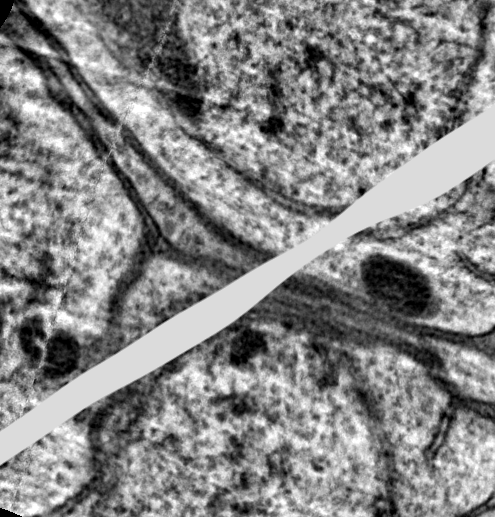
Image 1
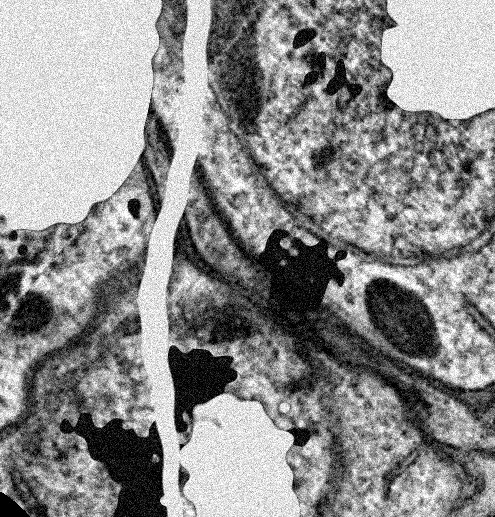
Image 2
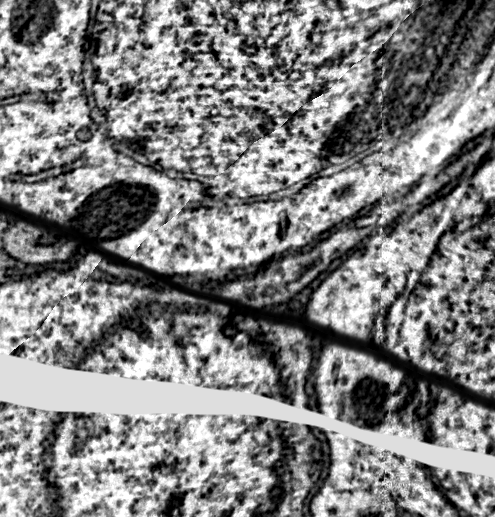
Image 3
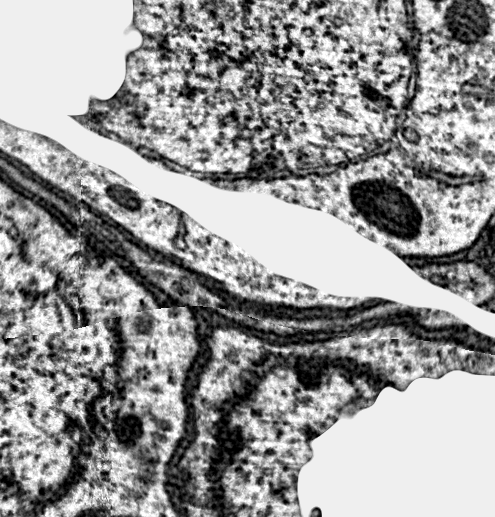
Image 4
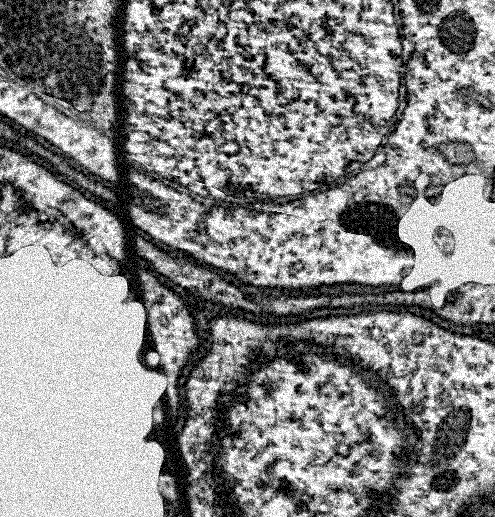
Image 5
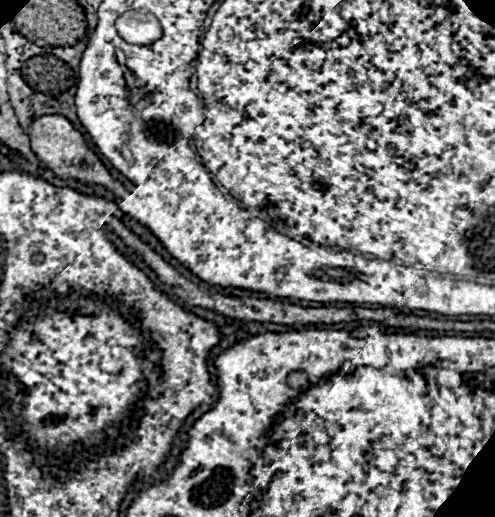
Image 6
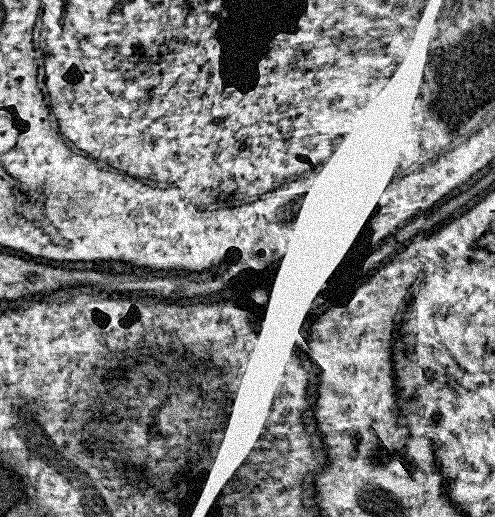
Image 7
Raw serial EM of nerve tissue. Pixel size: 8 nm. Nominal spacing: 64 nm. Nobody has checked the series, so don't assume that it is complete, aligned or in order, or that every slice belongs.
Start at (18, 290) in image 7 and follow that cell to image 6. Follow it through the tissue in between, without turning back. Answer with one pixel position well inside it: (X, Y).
(59, 146)

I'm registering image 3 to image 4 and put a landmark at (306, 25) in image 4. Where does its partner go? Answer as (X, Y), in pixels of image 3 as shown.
(195, 23)

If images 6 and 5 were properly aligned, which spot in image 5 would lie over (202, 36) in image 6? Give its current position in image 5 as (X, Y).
(398, 120)

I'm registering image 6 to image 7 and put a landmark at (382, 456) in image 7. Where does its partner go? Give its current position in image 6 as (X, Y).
(207, 497)

